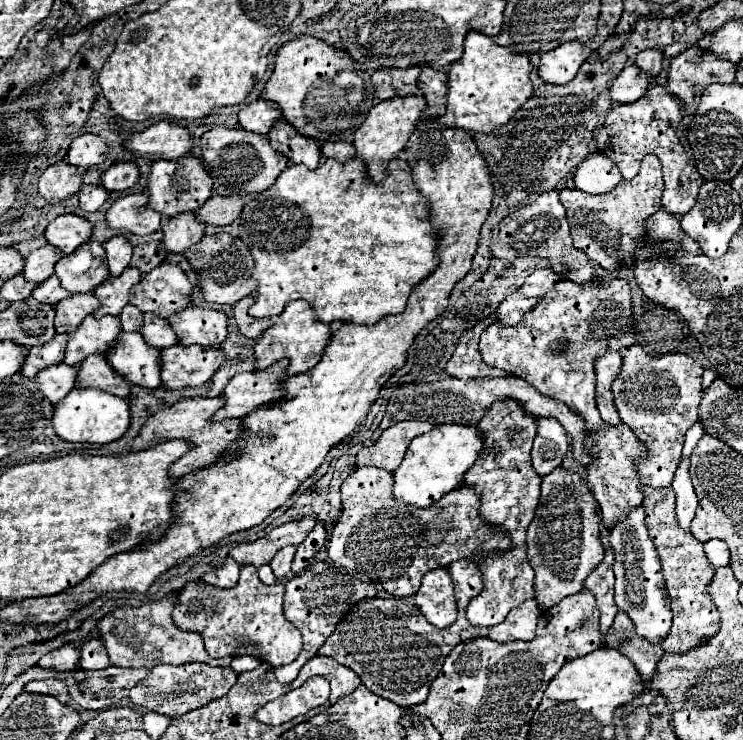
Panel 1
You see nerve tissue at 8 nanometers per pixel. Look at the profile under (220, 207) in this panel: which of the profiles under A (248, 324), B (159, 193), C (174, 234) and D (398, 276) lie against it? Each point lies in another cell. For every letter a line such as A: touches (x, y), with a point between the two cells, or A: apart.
A: apart
B: touches (204, 202)
C: touches (200, 220)
D: touches (236, 218)

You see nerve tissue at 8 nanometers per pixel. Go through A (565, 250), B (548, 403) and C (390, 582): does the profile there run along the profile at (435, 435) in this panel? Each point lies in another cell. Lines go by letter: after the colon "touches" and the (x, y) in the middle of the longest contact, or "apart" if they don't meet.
A: apart
B: touches (455, 423)
C: touches (417, 505)

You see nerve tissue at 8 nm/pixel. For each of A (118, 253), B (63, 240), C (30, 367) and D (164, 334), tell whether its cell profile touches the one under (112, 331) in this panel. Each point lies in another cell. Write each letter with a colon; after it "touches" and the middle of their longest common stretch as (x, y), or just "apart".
A: apart
B: apart
C: touches (65, 348)
D: apart

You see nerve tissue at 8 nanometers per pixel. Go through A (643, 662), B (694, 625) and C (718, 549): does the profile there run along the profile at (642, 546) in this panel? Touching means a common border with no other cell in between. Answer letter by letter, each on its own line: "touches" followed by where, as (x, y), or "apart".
A: touches (635, 629)
B: touches (661, 572)
C: apart

